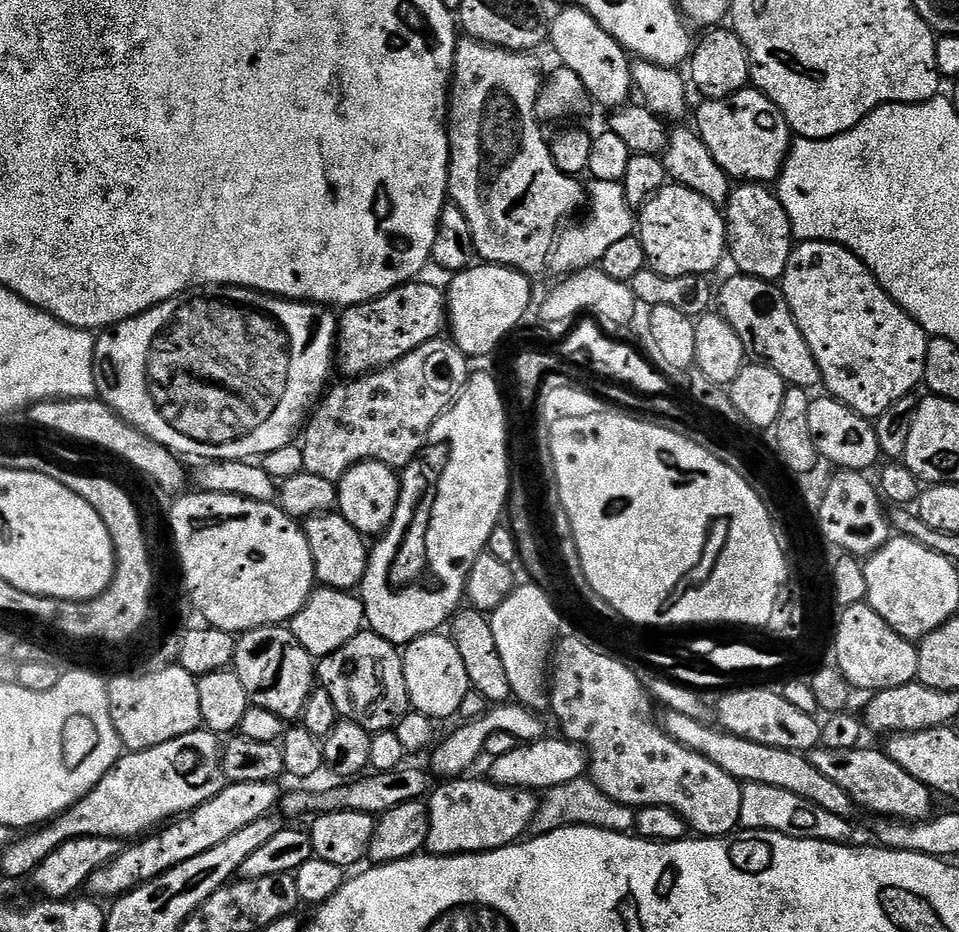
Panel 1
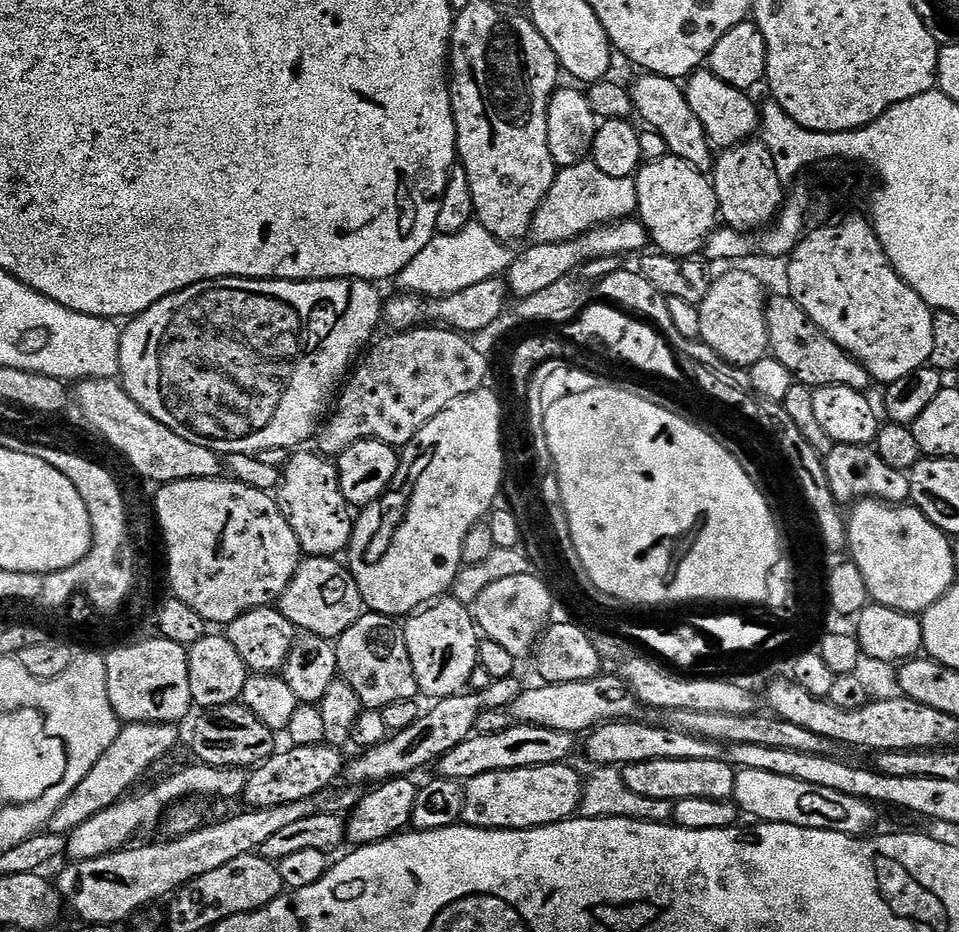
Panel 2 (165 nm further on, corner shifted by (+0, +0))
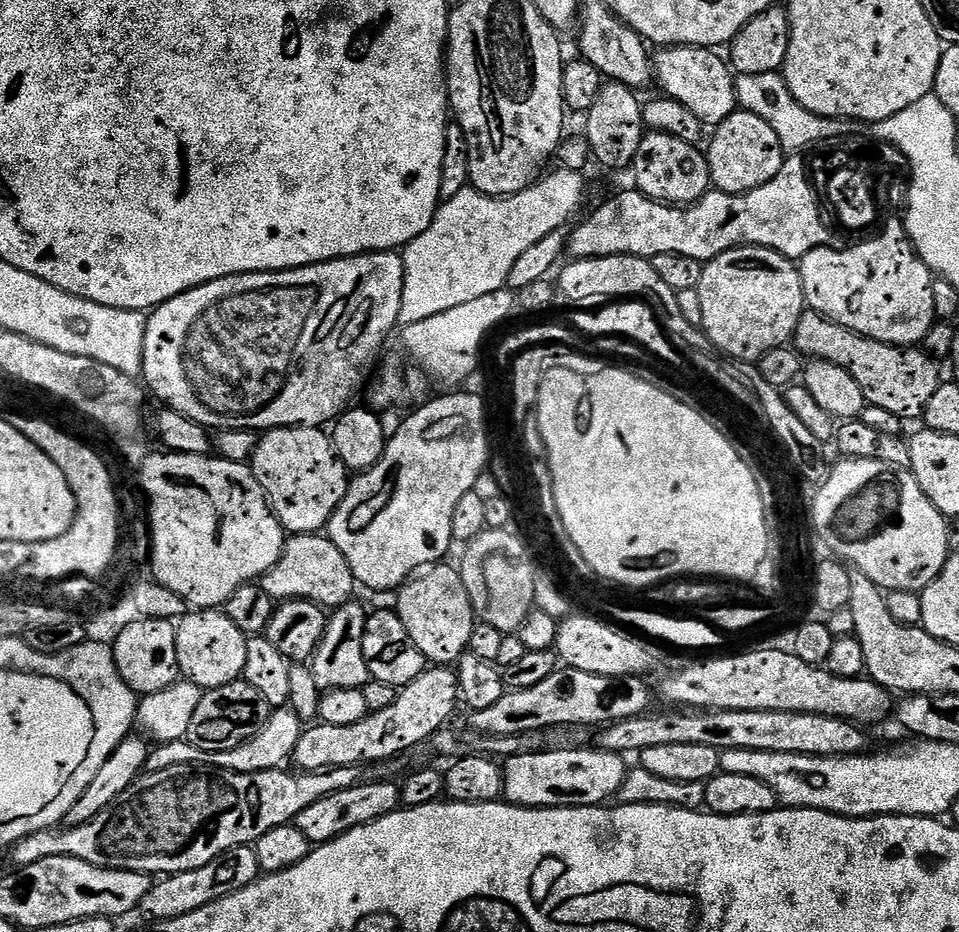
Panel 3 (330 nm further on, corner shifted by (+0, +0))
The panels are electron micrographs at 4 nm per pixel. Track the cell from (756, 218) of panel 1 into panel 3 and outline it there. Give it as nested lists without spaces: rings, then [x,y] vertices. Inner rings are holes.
[[[734,111],[730,118],[715,125],[713,132],[716,133],[712,141],[711,136],[707,141],[706,155],[715,191],[737,196],[758,186],[766,186],[776,177],[778,170],[782,170],[786,159],[782,142],[778,142],[778,134],[774,134],[773,128],[763,118],[758,118],[758,114]]]

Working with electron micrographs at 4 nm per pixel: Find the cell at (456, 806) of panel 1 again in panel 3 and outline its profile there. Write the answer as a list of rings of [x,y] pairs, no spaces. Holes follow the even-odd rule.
[[[595,746],[521,752],[503,761],[503,799],[523,808],[595,808],[619,793],[629,770],[624,760],[621,753],[604,752]]]

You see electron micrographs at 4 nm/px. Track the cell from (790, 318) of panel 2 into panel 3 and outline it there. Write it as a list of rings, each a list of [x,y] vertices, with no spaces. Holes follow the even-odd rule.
[[[806,310],[802,318],[798,318],[794,347],[805,358],[842,366],[842,370],[847,370],[854,382],[862,386],[868,404],[882,406],[882,410],[890,410],[890,414],[905,422],[923,417],[930,398],[934,398],[934,390],[942,383],[940,368],[936,365],[939,363],[927,351],[871,340],[854,330],[846,330],[846,326],[838,326],[838,322],[826,319],[820,312]]]

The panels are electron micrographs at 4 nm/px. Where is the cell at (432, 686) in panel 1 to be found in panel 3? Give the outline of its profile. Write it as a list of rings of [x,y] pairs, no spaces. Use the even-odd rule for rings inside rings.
[[[437,562],[427,570],[411,577],[395,593],[394,611],[402,618],[406,634],[414,638],[414,646],[422,650],[425,661],[432,666],[452,666],[468,651],[470,634],[478,623],[476,612],[466,594],[459,567]]]

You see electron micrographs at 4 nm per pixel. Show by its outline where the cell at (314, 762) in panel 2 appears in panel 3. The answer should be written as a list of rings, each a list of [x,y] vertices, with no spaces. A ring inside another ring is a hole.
[[[432,666],[428,669],[425,669],[422,675],[410,683],[404,689],[401,689],[396,696],[396,700],[393,706],[388,706],[385,710],[380,710],[376,712],[369,713],[369,716],[366,719],[363,719],[362,722],[354,722],[354,726],[330,726],[329,724],[323,722],[313,723],[311,726],[305,727],[304,733],[298,738],[298,746],[294,750],[292,755],[292,760],[294,761],[295,767],[302,772],[324,772],[327,768],[337,768],[338,766],[354,766],[355,764],[361,766],[370,766],[374,763],[385,763],[388,762],[388,759],[402,753],[406,752],[418,745],[420,747],[427,743],[429,737],[434,733],[441,731],[447,724],[446,720],[451,716],[456,704],[459,703],[459,684],[457,682],[457,676],[455,671],[448,666]]]

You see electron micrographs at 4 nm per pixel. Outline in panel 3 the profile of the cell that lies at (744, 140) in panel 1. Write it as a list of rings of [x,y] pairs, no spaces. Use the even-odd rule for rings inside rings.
[[[682,44],[675,48],[661,47],[657,52],[660,53],[655,53],[654,56],[654,76],[658,84],[660,80],[659,91],[663,95],[669,96],[671,100],[682,102],[682,106],[686,106],[686,110],[694,113],[694,118],[698,118],[706,126],[715,126],[721,124],[726,118],[730,118],[732,112],[737,111],[734,72],[729,61],[725,57],[723,60],[719,56],[721,54],[719,51],[711,48],[691,48]]]

